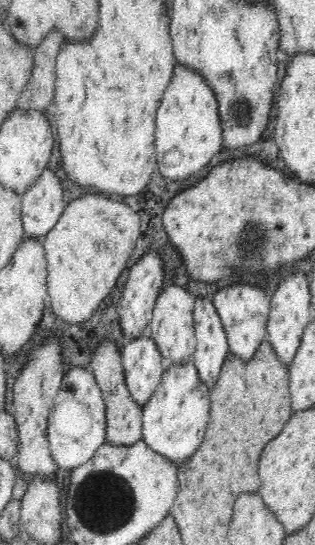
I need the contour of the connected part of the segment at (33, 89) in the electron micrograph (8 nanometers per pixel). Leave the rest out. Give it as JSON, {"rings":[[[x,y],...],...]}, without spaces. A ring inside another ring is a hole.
{"rings":[[[51,29],[44,41],[33,49],[31,77],[25,85],[18,107],[22,111],[43,111],[48,114],[54,97],[56,57],[65,39],[56,29]]]}

